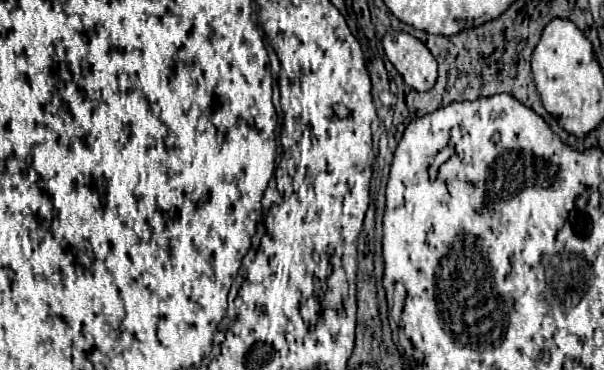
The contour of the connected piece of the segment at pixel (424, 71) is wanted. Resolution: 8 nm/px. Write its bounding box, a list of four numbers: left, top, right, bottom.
[382,31,436,91]

